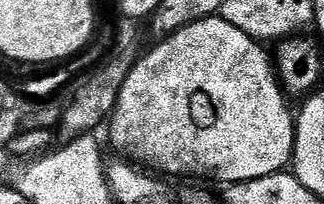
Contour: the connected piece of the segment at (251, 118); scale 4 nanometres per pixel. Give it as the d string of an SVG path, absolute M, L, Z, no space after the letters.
M211 17L196 21L153 46L128 73L108 119L110 143L123 160L163 176L195 175L198 179L215 179L221 185L247 183L287 170L294 157L296 119L292 111L290 115L288 96L278 82L271 56L268 51L266 55L259 40L224 18Z

